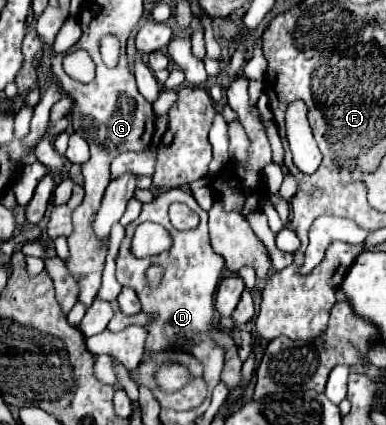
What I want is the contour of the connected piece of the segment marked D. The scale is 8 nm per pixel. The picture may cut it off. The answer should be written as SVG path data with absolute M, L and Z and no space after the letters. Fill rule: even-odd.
M166 189L164 193L158 193L152 203L144 203L140 217L128 225L126 237L122 239L120 253L116 259L118 283L132 287L138 293L138 299L142 303L142 313L150 315L150 323L144 325L148 337L146 337L142 361L158 351L174 351L174 349L190 351L202 363L204 379L208 383L208 397L204 399L202 405L209 405L210 400L208 399L212 397L212 389L220 383L220 373L224 367L224 347L220 347L210 335L210 331L214 329L214 323L216 323L214 293L216 293L222 269L224 269L224 261L218 253L214 253L214 249L210 245L210 237L208 237L208 213L204 209L200 209L194 195L186 189ZM174 201L186 203L192 211L196 211L196 215L200 217L200 225L194 231L178 231L172 227L172 223L168 219L168 207ZM144 221L154 221L154 223L160 223L164 229L168 229L168 233L172 235L172 247L160 255L138 259L132 255L130 243L132 243L134 229ZM152 263L160 263L166 269L162 287L158 287L158 289L150 289L144 283L144 271Z

